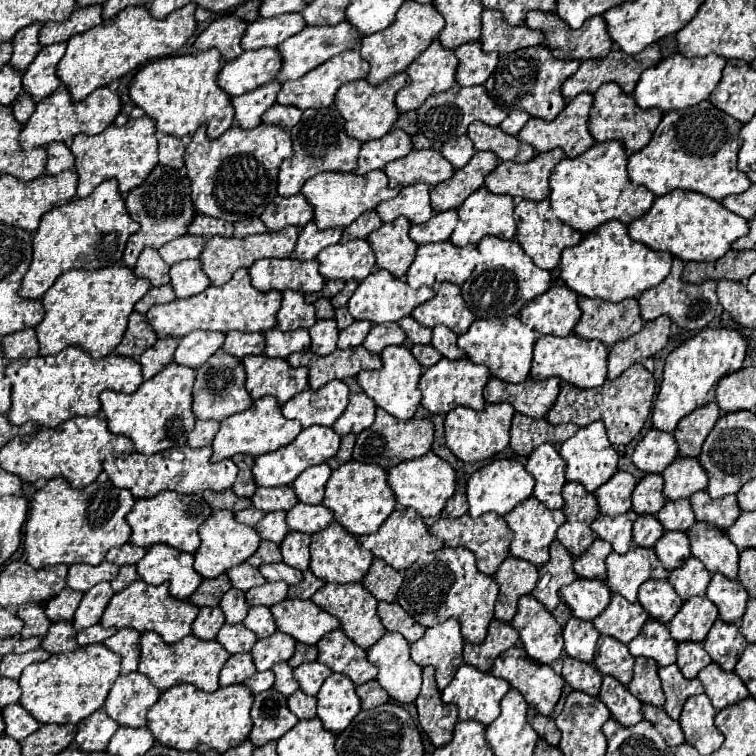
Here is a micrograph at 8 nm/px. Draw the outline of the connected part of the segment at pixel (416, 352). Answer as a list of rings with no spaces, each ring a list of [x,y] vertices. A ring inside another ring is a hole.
[[[415,344],[415,346],[411,348],[411,352],[413,352],[413,356],[417,358],[417,362],[421,362],[423,368],[429,368],[429,366],[433,366],[433,364],[437,364],[437,362],[441,360],[441,354],[439,354],[431,344],[425,344],[425,346]]]

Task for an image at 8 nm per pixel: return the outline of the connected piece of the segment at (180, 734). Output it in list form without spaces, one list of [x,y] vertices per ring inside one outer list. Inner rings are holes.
[[[177,684],[165,692],[161,692],[159,700],[147,712],[147,728],[151,728],[153,736],[171,748],[177,750],[195,750],[203,754],[203,750],[227,750],[243,742],[253,726],[251,720],[253,692],[245,684],[231,684],[217,688],[215,692],[203,692],[189,684]]]

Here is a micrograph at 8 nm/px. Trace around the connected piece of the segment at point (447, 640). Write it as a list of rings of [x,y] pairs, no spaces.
[[[449,618],[427,628],[423,638],[411,644],[411,658],[421,666],[435,666],[435,682],[437,688],[443,690],[463,664],[463,636],[459,632],[459,622]]]

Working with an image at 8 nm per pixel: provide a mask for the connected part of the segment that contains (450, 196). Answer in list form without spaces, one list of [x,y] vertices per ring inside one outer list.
[[[475,152],[465,168],[457,170],[451,180],[445,180],[431,188],[431,206],[435,212],[459,208],[471,192],[483,186],[485,176],[499,166],[499,158],[493,152]]]

